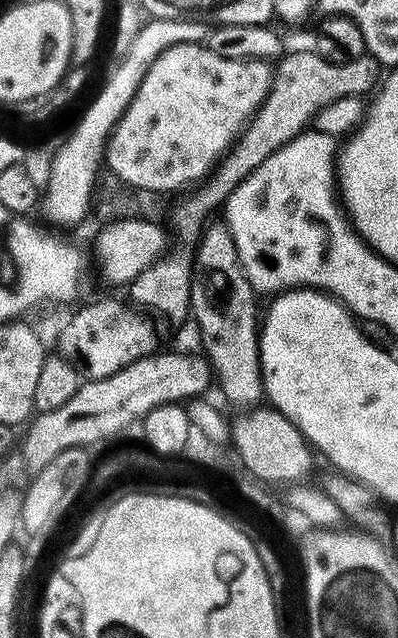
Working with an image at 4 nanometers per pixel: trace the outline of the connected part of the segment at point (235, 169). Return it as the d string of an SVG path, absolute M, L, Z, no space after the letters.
M300 50L287 53L279 59L275 67L274 82L264 104L242 133L238 141L215 167L207 180L183 198L174 208L170 220L179 238L193 245L201 237L210 213L217 207L223 207L228 196L246 179L251 172L272 155L291 142L298 134L303 133L312 123L319 111L338 98L364 96L371 93L379 83L382 68L373 57L367 54L359 60L348 61L347 64L332 64L317 54L317 51Z

